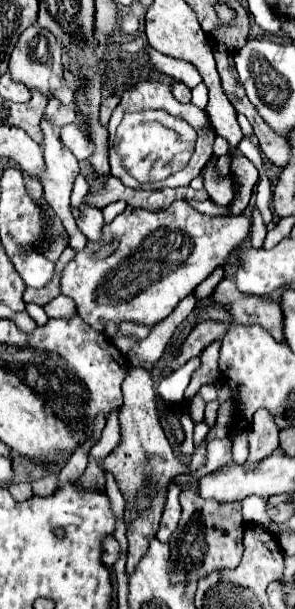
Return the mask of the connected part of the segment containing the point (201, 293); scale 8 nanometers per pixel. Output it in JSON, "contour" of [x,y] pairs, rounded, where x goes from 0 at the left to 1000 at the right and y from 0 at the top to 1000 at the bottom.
{"contour":[[[742,437],[729,445],[692,460],[658,478],[661,488],[675,493],[675,499],[692,491],[708,489],[719,484],[725,473],[759,456],[756,437]]]}

